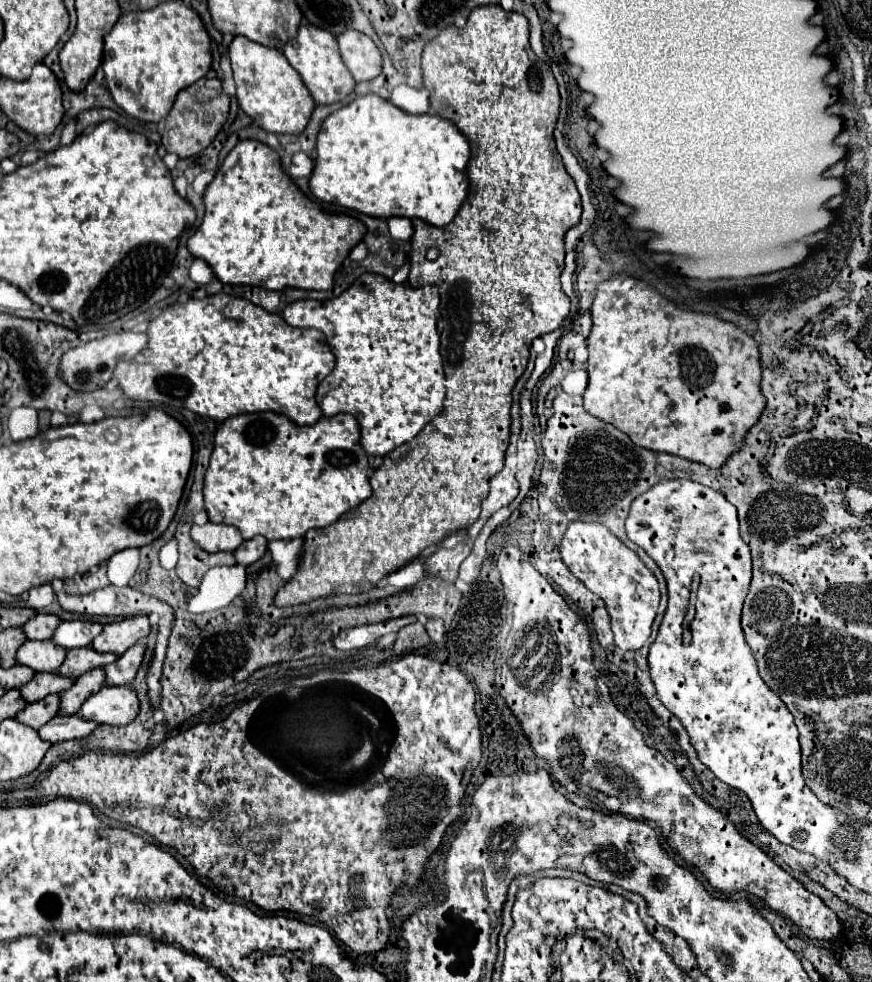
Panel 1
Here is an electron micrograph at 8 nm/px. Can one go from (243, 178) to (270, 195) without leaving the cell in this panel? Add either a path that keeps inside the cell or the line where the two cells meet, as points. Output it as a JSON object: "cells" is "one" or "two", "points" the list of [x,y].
{"cells":"one","points":[[253,190]]}

